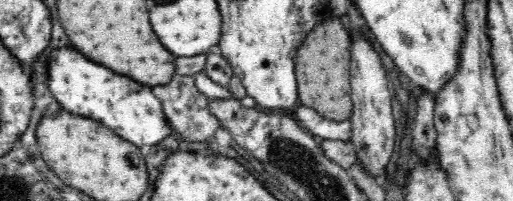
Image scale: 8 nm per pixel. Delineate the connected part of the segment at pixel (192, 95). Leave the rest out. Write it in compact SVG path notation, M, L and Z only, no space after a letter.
M175 74L171 81L165 85L152 86L155 97L162 103L162 109L172 130L181 134L188 141L210 142L213 135L219 129L220 123L217 118L211 116L207 108L207 97L197 90L192 76Z

